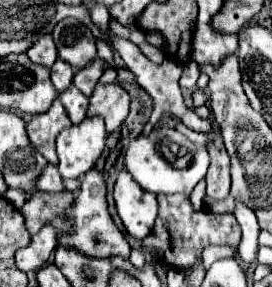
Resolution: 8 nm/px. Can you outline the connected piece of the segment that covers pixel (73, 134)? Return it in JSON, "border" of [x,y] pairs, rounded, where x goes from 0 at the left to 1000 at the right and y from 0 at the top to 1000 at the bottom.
{"border":[[[316,411],[287,439],[235,446],[206,481],[213,585],[228,620],[294,620],[346,585],[390,502],[375,411]]]}

